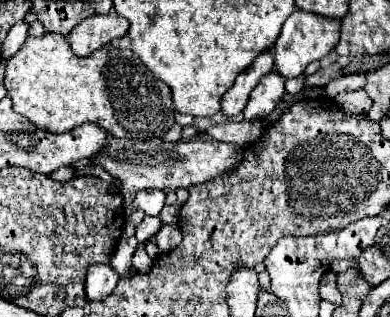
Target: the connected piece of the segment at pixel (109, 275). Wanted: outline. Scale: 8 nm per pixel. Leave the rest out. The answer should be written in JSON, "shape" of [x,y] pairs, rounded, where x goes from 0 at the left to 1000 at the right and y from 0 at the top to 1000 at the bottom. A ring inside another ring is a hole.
{"shape":[[[259,830],[259,836],[228,836],[223,849],[223,886],[218,886],[218,924],[228,950],[254,950],[259,937],[274,937],[300,899],[305,868],[295,861],[285,830]]]}

